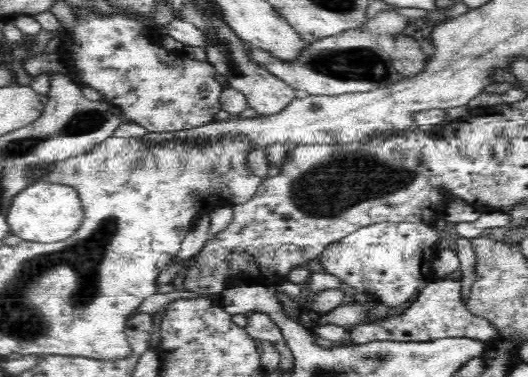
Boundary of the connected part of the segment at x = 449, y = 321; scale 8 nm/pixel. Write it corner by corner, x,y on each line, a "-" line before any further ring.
436,279
427,283
400,315
381,317
375,321
367,319
364,324
350,328
349,335
356,344
372,341
429,342
450,337
488,341
495,337
498,334
496,327
486,319
469,313
466,303
462,300
461,281

